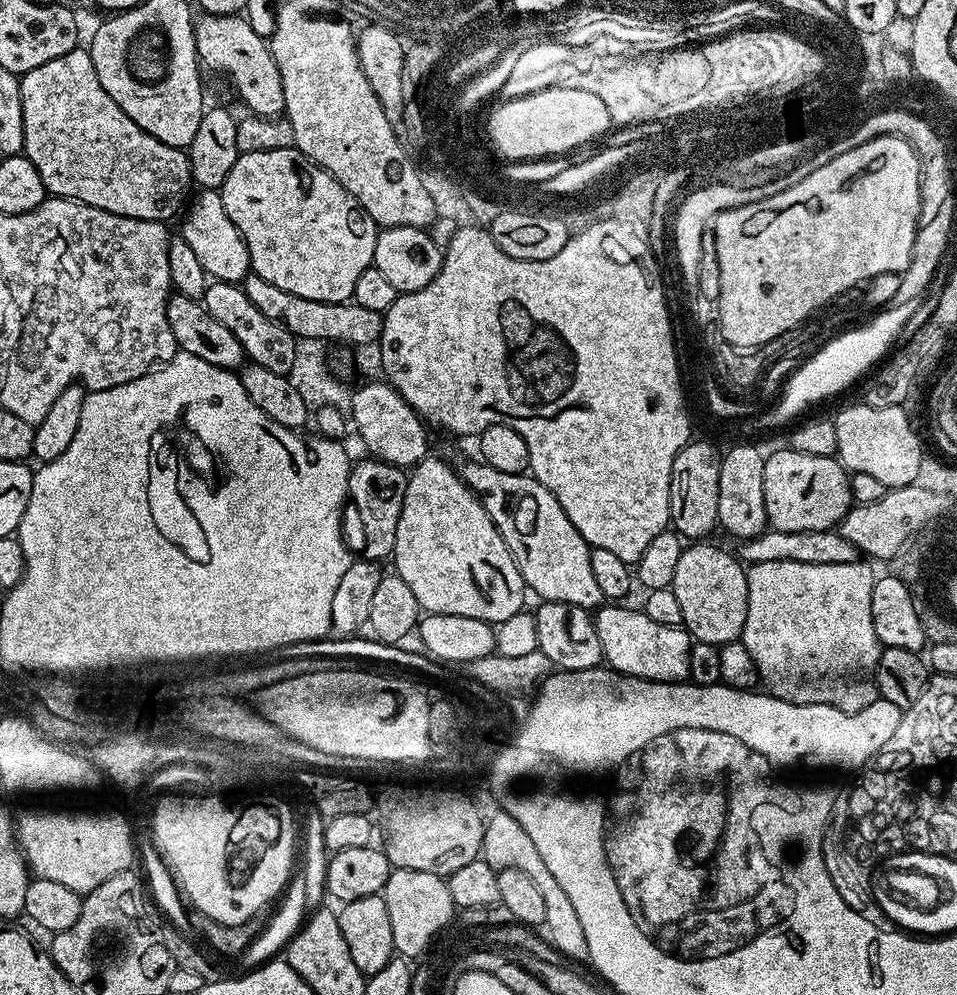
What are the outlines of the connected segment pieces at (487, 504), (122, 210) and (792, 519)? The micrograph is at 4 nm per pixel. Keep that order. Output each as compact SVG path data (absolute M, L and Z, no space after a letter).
M476 458L459 465L458 471L512 551L525 585L531 591L533 588L541 601L566 602L589 610L599 609L605 603L598 581L594 579L594 569L590 567L592 548L582 534L578 534L574 522L570 522L566 510L562 510L549 488L531 474L502 474L502 470L494 470L494 466Z
M77 46L62 54L62 58L54 58L23 73L19 82L24 123L23 155L38 170L45 193L56 198L76 200L79 204L89 204L126 218L161 222L168 222L180 207L183 209L189 203L188 191L194 188L194 181L187 151L170 146L138 127L121 110L118 102L114 102L114 98L102 90L94 62L83 47Z
M794 450L769 451L764 461L764 493L769 525L778 532L827 532L853 507L852 481L836 456L818 458Z

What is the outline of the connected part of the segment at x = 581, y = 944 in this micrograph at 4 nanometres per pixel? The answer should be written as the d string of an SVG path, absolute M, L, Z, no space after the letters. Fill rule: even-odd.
M497 810L492 817L490 815L487 817L484 825L482 858L490 867L497 870L513 868L526 874L538 886L542 899L546 901L546 918L543 927L548 928L548 936L552 939L553 946L572 960L582 960L582 962L588 960L586 934L582 934L582 922L578 922L576 901L566 898L566 890L562 890L554 874L546 870L546 862L542 862L542 854L538 854L534 842L530 842L530 834L526 834L526 830L522 830L522 826L518 826L518 822L508 812Z

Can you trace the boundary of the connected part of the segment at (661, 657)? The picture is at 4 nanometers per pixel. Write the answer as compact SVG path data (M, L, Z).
M604 606L595 613L598 642L602 642L604 660L611 671L621 676L636 676L639 680L654 680L661 684L678 684L689 679L693 637L687 628L662 626L654 622L639 607Z

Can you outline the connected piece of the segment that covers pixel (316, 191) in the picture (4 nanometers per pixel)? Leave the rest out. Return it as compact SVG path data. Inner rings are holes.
M295 146L258 150L257 153L241 153L234 162L234 170L230 170L230 174L226 174L226 182L218 191L230 220L237 226L237 230L241 232L245 244L248 246L251 271L255 275L266 278L266 282L274 282L274 286L278 286L290 294L298 294L298 298L326 302L327 304L343 304L352 300L354 286L357 285L362 270L372 267L378 226L374 222L374 218L370 218L370 214L366 214L363 206L356 201L354 194L346 191L326 169L320 168L315 161L304 156Z

